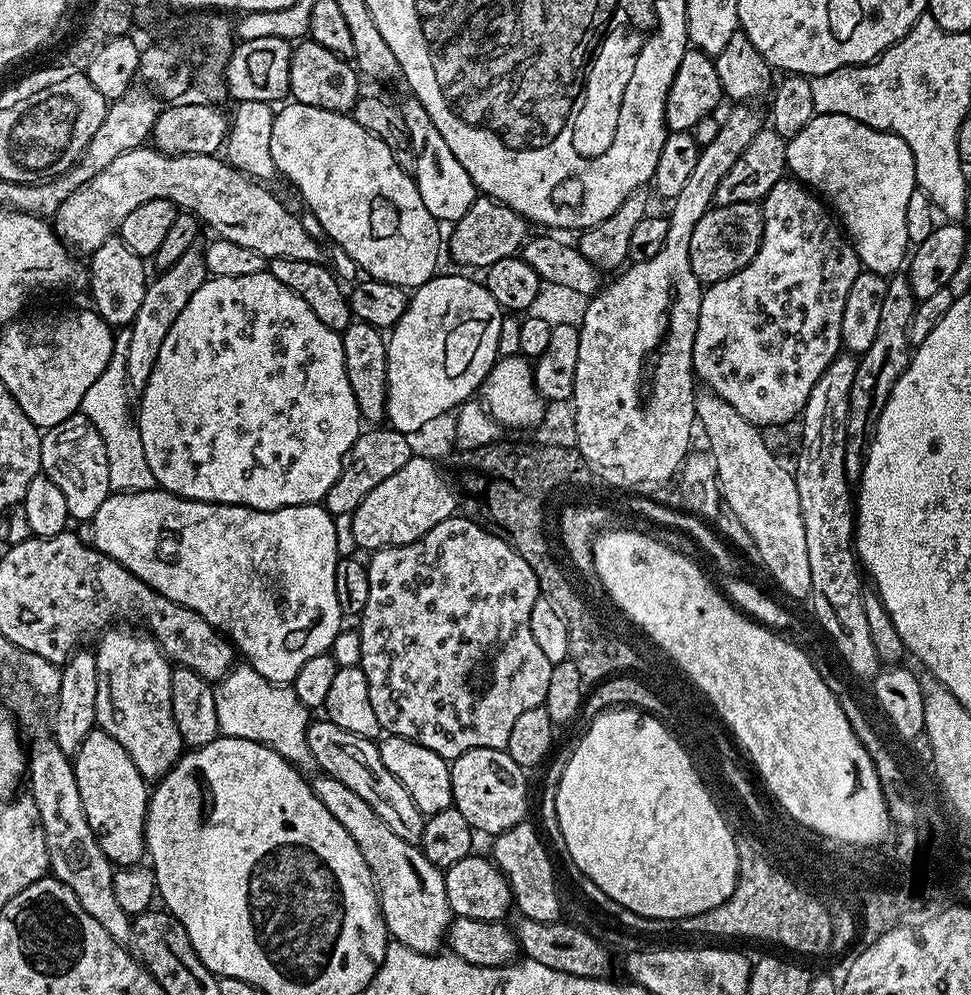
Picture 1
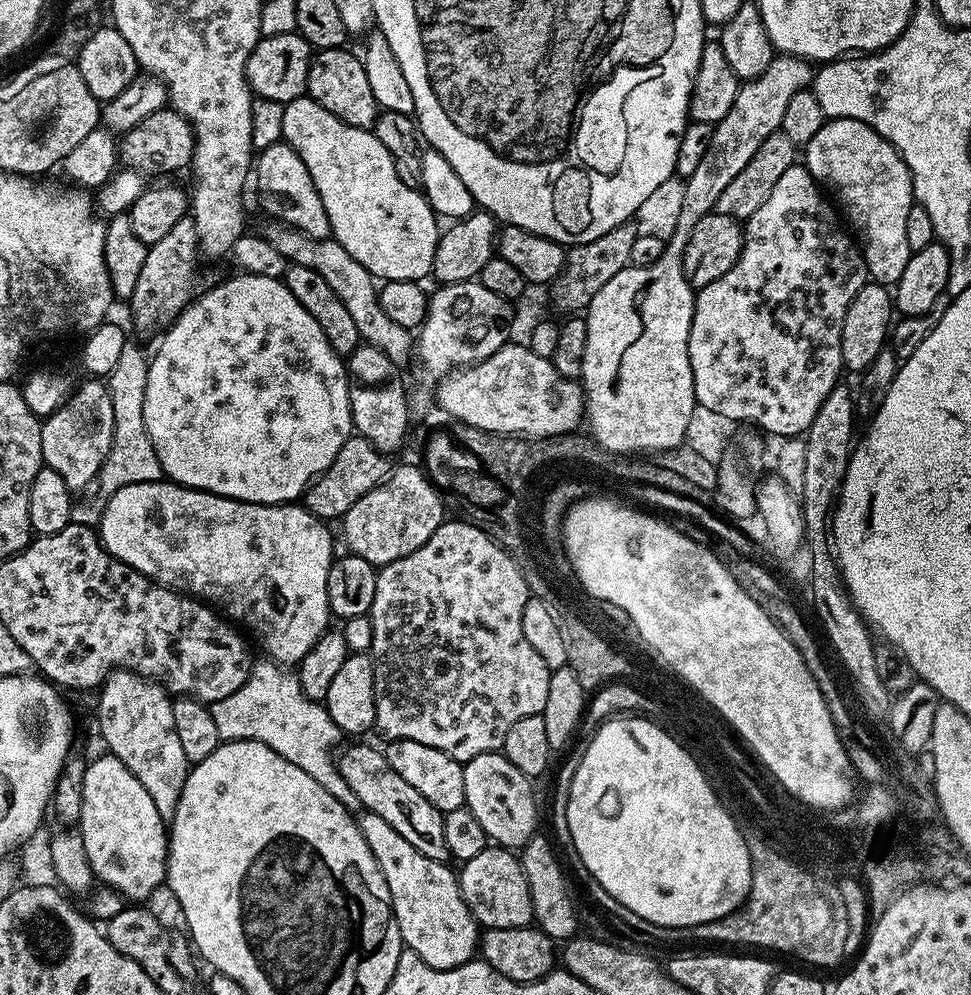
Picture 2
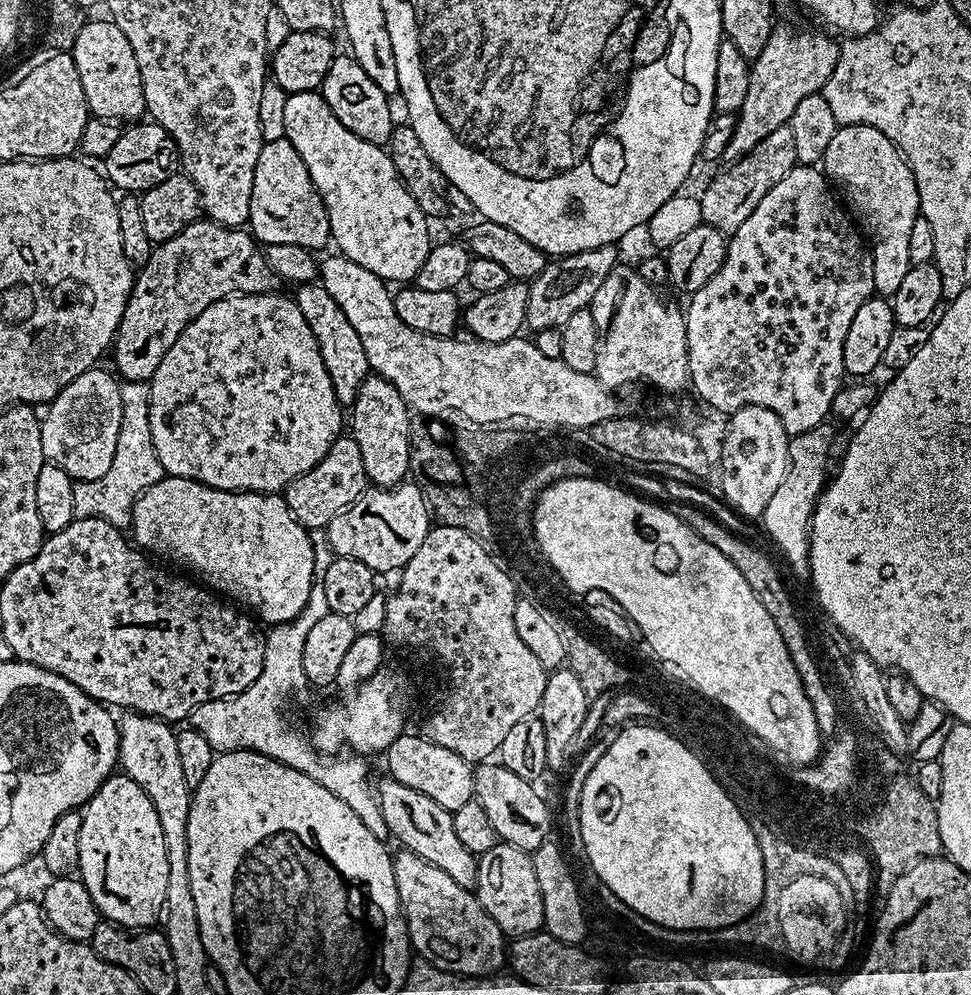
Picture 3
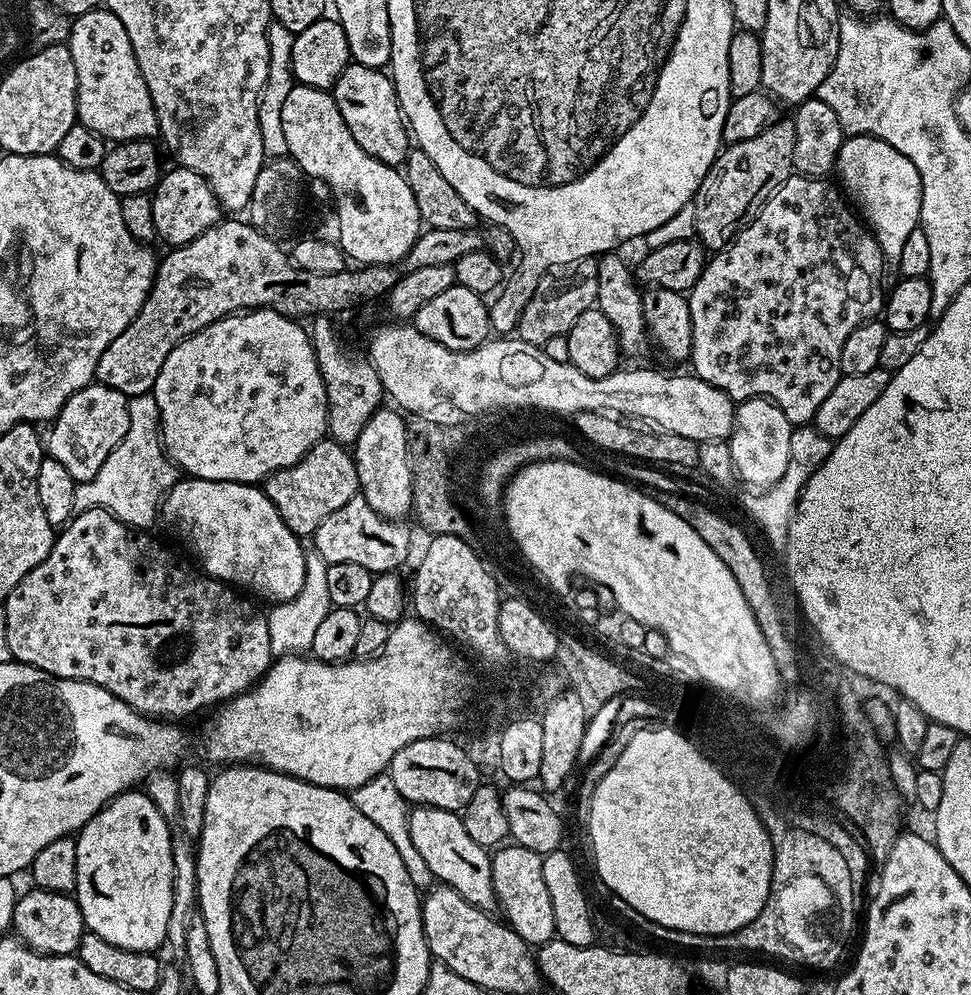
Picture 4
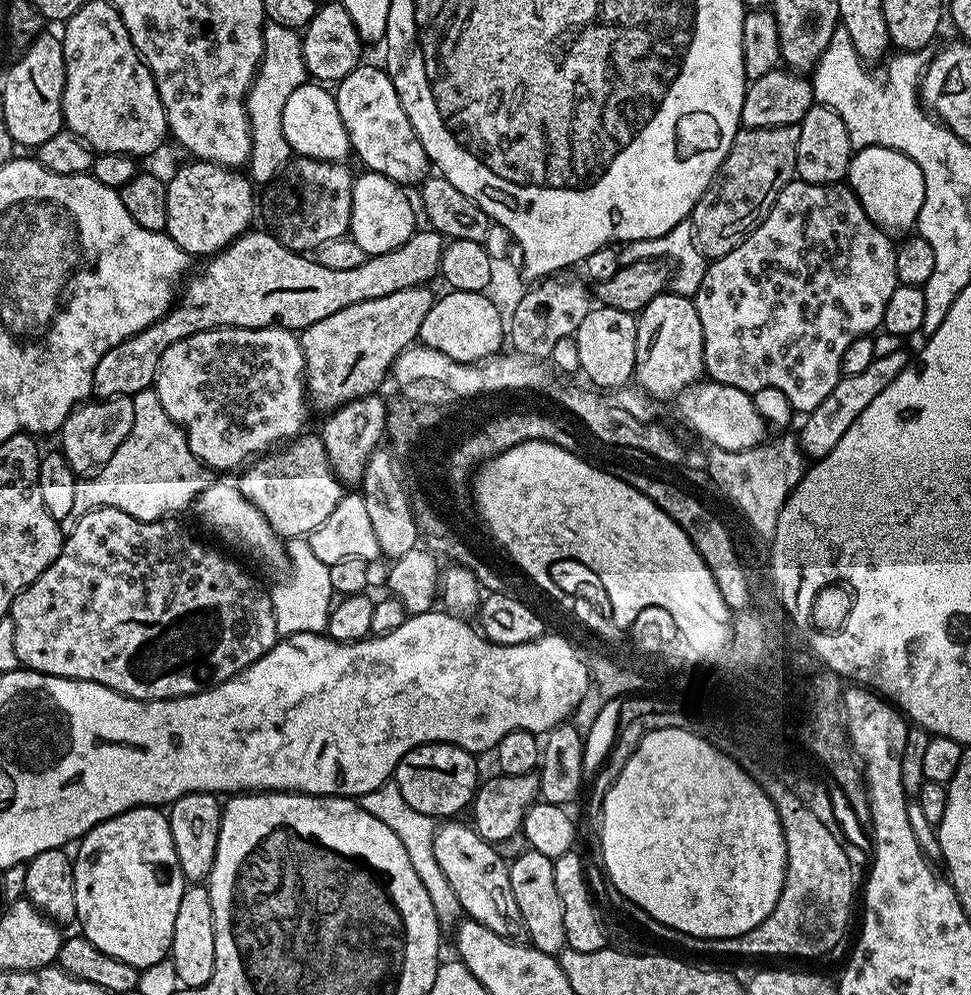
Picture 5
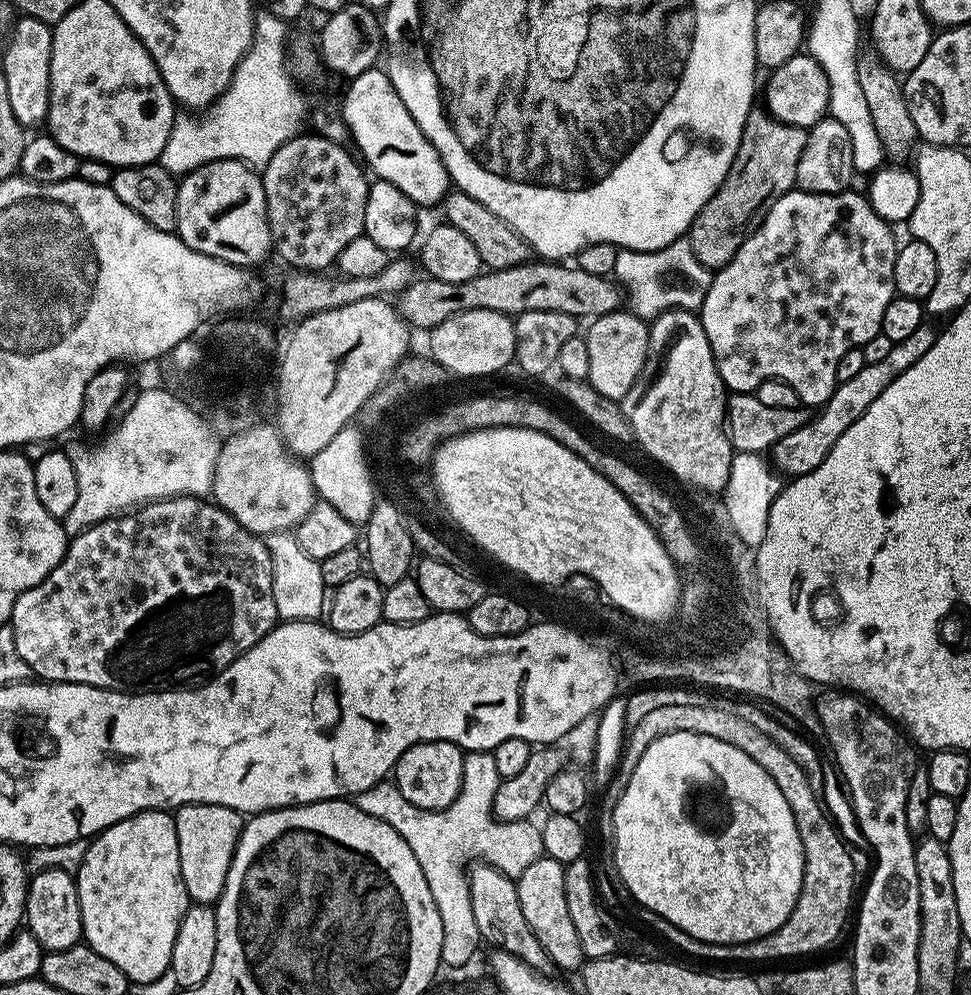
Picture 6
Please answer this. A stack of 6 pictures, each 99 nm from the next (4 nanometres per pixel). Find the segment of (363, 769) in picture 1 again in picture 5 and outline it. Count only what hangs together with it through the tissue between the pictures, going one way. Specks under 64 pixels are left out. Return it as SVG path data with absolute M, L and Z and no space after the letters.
M444 822L437 827L432 849L438 866L442 866L442 874L446 874L446 881L458 898L461 913L508 940L523 937L522 913L518 911L518 902L514 902L514 889L510 887L509 861L503 860L500 857L501 849L483 840L475 828L467 823L452 823L456 822Z

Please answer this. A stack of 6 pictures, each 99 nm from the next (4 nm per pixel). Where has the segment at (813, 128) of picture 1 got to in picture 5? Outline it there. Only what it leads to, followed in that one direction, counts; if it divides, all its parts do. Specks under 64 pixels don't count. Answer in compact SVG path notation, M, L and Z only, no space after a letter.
M882 146L861 148L850 162L846 184L858 198L862 210L866 210L868 217L882 231L908 234L917 227L922 202L926 198L926 182L922 178L922 170L918 170L918 162L906 154Z

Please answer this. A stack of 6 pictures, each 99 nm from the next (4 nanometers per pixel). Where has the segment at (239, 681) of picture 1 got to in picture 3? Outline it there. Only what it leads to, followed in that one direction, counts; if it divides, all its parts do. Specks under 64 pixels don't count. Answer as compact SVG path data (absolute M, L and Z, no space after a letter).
M313 586L306 606L290 622L273 624L264 636L264 657L262 658L262 674L246 686L237 696L227 696L221 700L202 702L195 708L190 717L191 727L198 730L210 742L213 753L222 752L257 752L263 756L274 758L326 786L334 798L342 798L358 818L375 836L383 837L388 832L386 822L382 818L380 802L376 799L374 780L368 777L368 764L363 755L347 754L339 758L325 758L312 747L311 743L292 728L292 720L288 717L288 699L295 694L296 688L308 684L306 670L302 670L302 646L306 646L306 634L318 623L318 618L326 618L326 590Z

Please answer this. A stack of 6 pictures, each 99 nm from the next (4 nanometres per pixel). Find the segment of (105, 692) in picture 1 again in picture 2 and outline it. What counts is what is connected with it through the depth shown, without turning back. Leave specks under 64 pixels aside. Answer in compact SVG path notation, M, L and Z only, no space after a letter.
M117 670L111 672L104 679L99 689L100 705L96 708L96 716L100 719L100 736L111 755L117 756L121 762L146 786L146 794L154 798L154 806L162 814L171 814L176 811L178 798L182 794L182 786L186 782L190 765L186 754L182 751L182 741L178 739L178 730L174 730L173 697L163 684L149 680L146 676L139 676L137 672Z

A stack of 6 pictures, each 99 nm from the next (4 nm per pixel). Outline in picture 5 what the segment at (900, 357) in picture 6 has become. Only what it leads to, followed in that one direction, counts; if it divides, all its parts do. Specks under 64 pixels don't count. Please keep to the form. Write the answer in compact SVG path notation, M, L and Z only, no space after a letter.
M901 350L894 354L878 356L870 362L870 366L866 366L866 370L862 370L862 374L840 377L828 397L814 411L803 417L804 425L801 426L800 432L798 431L798 439L805 457L818 461L830 454L834 446L838 446L842 434L846 434L846 430L854 426L858 414L862 414L862 410L866 410L866 406L870 406L870 402L874 402L874 398L878 398L878 394L882 394L882 390L886 390L886 386L890 386L896 375L910 363L910 356L907 356L906 352Z

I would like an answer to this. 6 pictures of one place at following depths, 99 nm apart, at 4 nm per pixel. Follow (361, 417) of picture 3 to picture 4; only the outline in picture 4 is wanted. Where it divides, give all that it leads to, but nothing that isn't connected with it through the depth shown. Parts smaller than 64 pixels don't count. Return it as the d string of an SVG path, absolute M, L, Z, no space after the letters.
M382 406L366 422L365 429L352 446L358 470L360 496L365 507L393 522L405 519L412 511L413 480L408 455L408 427L405 417L393 407Z

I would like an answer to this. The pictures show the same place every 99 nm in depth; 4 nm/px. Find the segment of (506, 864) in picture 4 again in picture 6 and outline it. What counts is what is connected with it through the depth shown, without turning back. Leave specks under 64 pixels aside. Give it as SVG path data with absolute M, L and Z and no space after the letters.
M539 856L520 876L515 877L518 890L518 903L522 906L522 915L534 930L534 938L542 942L546 954L556 964L557 969L575 973L585 963L582 942L578 942L578 933L574 931L574 922L570 919L570 910L566 907L566 874L564 864L554 858Z

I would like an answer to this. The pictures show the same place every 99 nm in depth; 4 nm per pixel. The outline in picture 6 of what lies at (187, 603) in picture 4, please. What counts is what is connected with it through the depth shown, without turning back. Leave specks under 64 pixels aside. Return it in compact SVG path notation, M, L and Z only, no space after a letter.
M174 496L166 500L153 500L151 504L145 504L135 509L131 514L121 514L112 517L110 520L103 520L94 526L90 526L84 532L79 532L78 535L71 537L66 554L58 567L46 579L38 582L38 586L26 590L26 594L22 594L18 598L18 602L14 602L14 610L12 611L10 623L14 630L14 646L18 646L18 654L22 658L22 662L26 662L26 666L30 666L33 677L39 678L41 681L54 684L85 684L86 686L94 686L95 688L109 688L115 692L163 692L170 688L195 688L201 684L208 683L212 677L222 670L226 670L226 666L230 666L230 662L234 662L239 656L243 656L246 650L250 650L250 646L257 644L270 629L276 627L278 617L276 607L274 606L272 555L268 552L268 544L261 537L255 536L253 532L247 532L230 513L217 508L215 503L209 502L207 499L194 496Z

